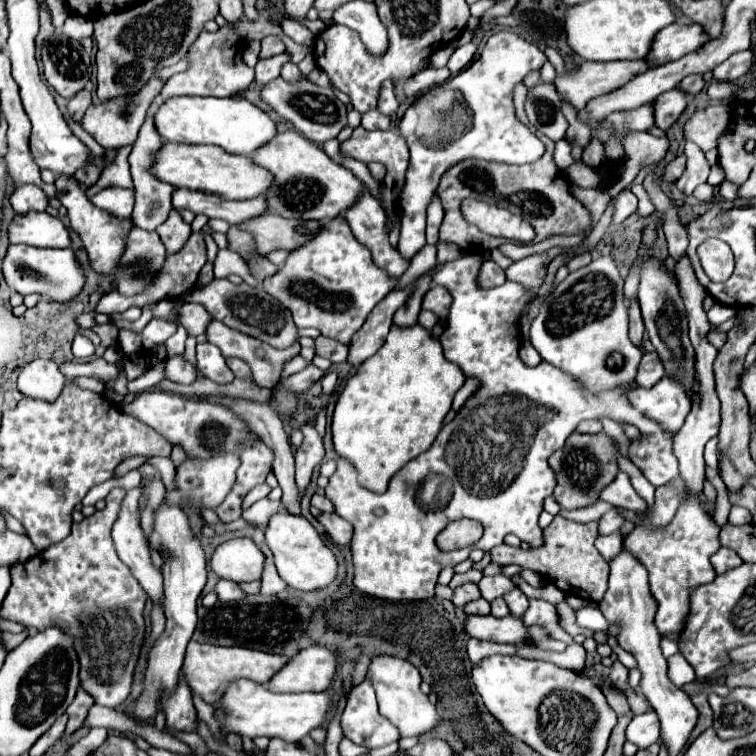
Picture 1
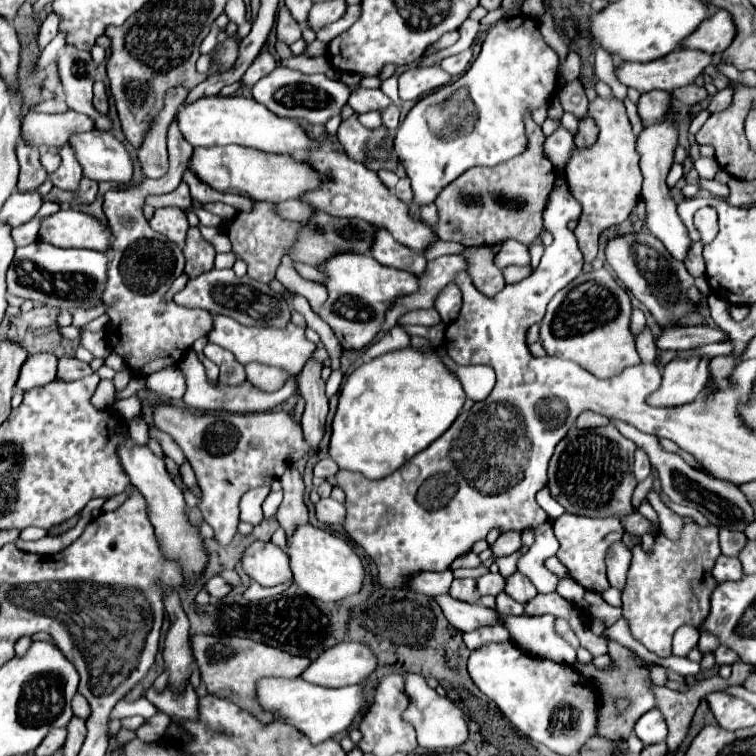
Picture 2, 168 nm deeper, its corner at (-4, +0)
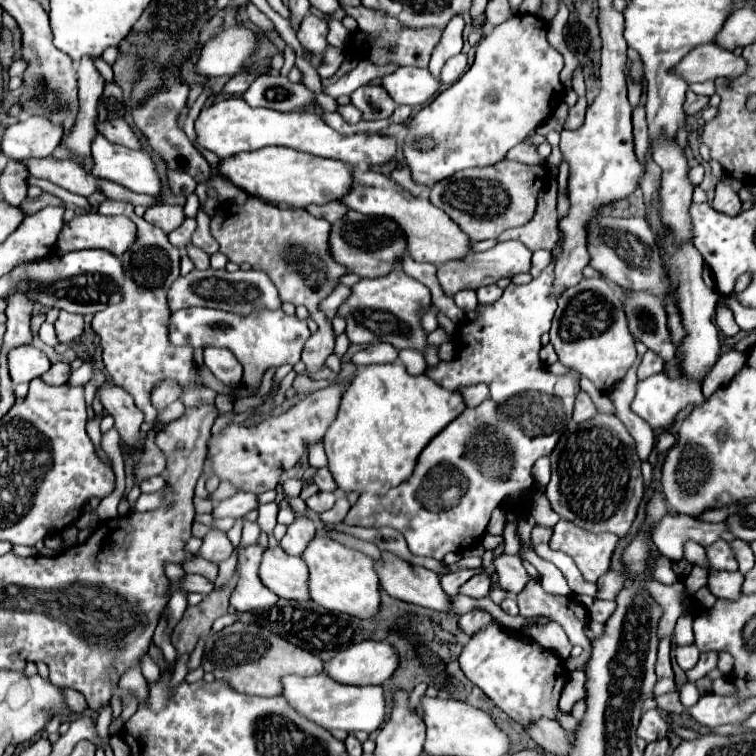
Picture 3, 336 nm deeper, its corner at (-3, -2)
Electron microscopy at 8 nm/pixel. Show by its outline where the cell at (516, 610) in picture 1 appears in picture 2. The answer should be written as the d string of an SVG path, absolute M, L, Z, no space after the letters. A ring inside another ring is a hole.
M515 571L513 575L505 579L505 593L511 595L519 603L527 603L529 599L537 595L537 589L529 577L523 577L519 571Z

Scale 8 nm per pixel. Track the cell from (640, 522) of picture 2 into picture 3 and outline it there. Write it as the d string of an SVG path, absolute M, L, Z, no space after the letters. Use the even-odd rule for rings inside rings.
M666 515L660 523L654 525L650 537L656 549L672 561L682 559L682 543L694 539L700 545L708 547L720 539L720 533L726 531L722 523L702 523L686 515Z

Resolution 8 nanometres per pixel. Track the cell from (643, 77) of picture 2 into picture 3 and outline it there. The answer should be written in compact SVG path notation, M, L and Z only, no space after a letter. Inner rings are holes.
M704 43L694 47L674 67L674 73L692 85L716 77L738 77L744 69L746 61L742 57L736 57L732 51L720 49L714 43Z

